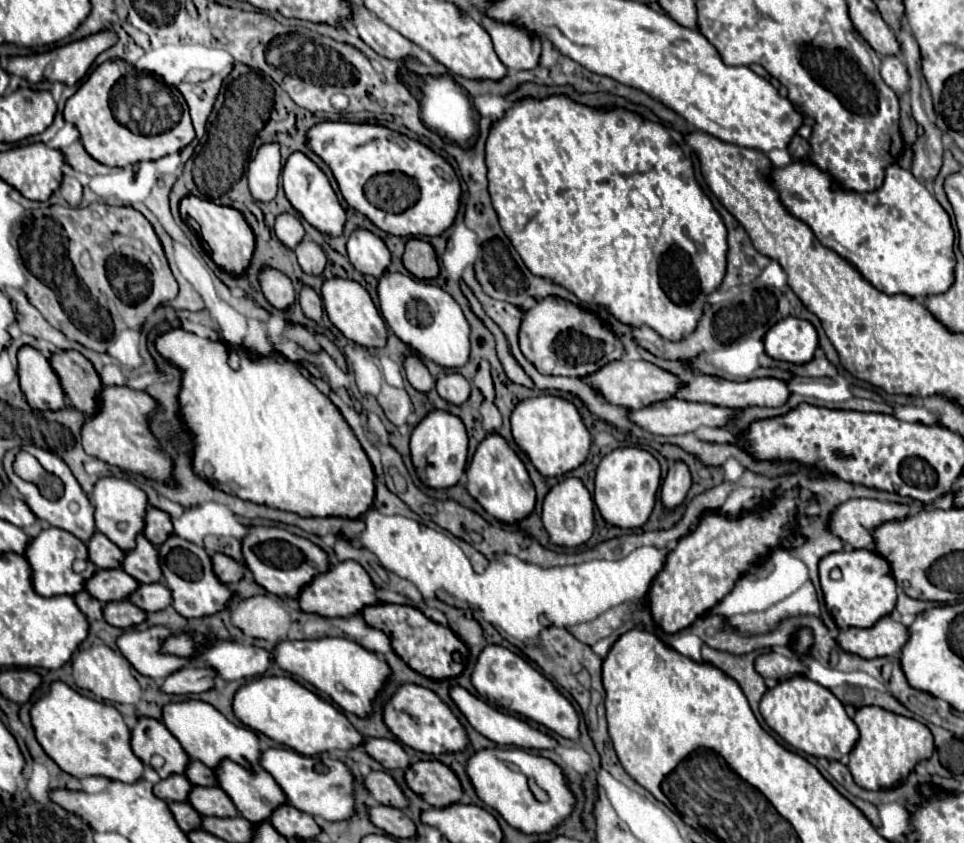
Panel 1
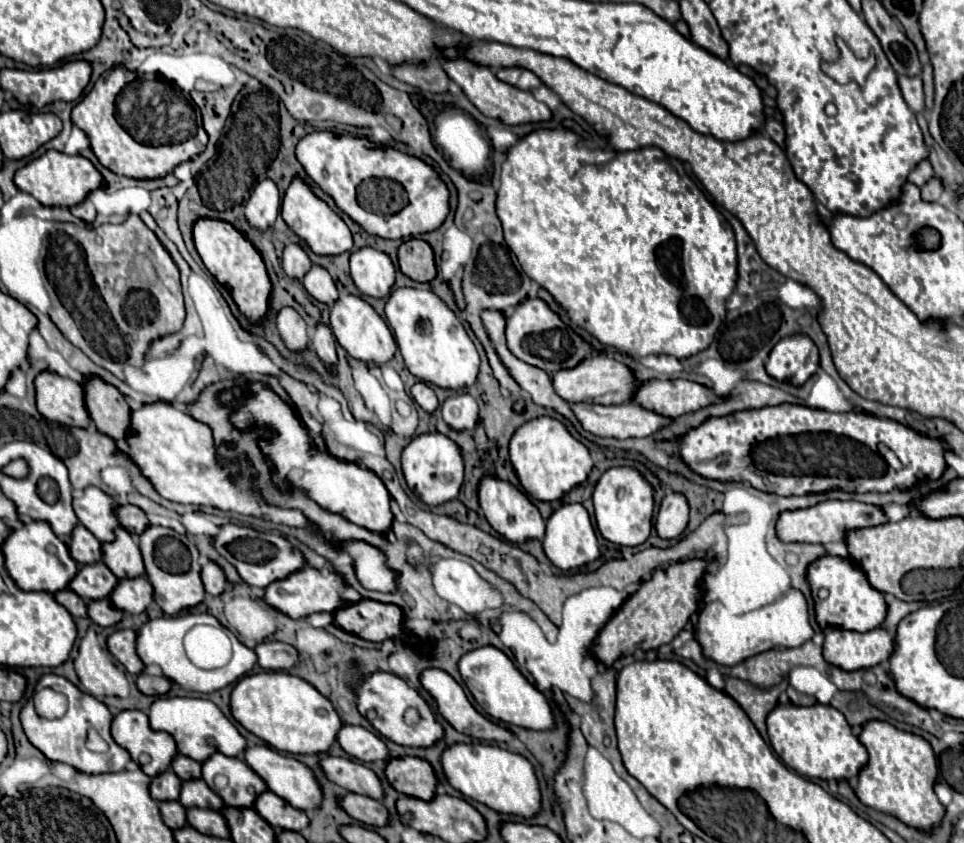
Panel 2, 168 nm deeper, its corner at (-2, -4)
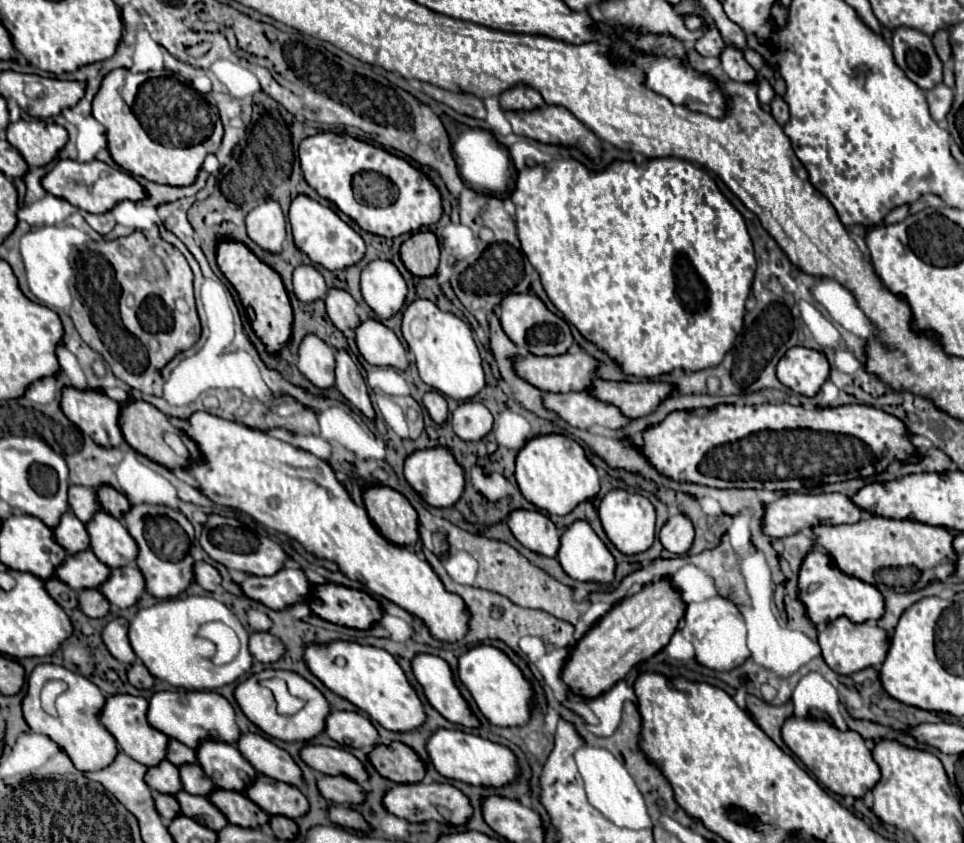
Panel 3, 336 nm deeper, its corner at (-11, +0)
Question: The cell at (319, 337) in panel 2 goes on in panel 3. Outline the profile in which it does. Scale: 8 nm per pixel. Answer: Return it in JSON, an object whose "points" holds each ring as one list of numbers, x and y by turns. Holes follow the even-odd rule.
{"points":[[336,350,336,388,342,392,342,396,348,400,350,406,354,406,366,418,376,420,376,412,372,408,362,374,358,372,352,358,346,352,338,350]]}

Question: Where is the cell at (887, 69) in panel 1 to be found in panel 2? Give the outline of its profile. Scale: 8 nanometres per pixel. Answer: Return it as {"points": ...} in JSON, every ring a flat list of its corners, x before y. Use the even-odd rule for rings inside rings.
{"points":[[897,76,901,94,913,112,923,112,923,84,921,76]]}

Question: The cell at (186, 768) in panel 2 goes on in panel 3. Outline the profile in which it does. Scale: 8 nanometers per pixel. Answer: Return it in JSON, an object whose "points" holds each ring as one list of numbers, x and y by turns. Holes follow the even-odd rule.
{"points":[[170,738,166,746,166,760,170,760,174,766,182,766,182,764,196,762,196,756,192,748,186,748,182,742]]}

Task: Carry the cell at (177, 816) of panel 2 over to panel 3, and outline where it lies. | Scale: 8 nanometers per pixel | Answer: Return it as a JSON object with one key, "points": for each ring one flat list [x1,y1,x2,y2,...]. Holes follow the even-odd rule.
{"points":[[154,792,154,806,156,806,156,812,160,814,160,818,164,822,170,822,174,816,180,814,180,806,176,802,174,796,170,794,160,794,160,792]]}

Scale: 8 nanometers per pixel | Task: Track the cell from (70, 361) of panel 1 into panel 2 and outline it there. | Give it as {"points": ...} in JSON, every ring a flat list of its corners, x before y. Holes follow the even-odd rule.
{"points":[[87,376,83,394,93,424,107,436,121,440,129,430,129,404,123,400,121,392,99,376]]}

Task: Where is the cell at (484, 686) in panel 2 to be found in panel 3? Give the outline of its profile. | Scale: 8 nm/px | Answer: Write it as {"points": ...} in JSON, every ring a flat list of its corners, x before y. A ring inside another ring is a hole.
{"points":[[476,646,458,658,458,676,470,690,482,716,494,726,526,724,532,708,532,688,520,668,494,646]]}

